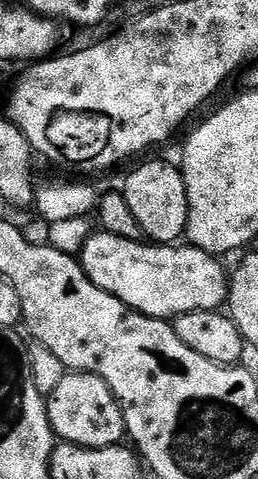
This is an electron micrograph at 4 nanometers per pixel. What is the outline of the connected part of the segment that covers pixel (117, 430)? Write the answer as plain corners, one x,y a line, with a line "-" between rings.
67,372
60,379
56,391
49,394
48,408
55,438
67,445
103,449
119,444
127,436
122,408
118,406
108,383
91,373

